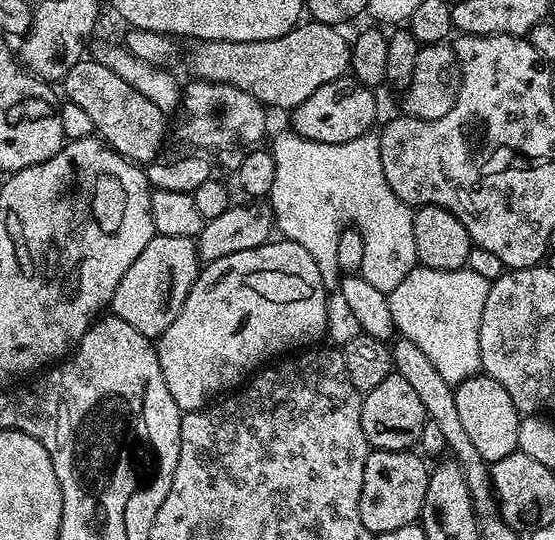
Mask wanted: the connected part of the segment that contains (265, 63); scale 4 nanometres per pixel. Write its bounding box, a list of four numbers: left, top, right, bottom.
[185,20,351,111]

